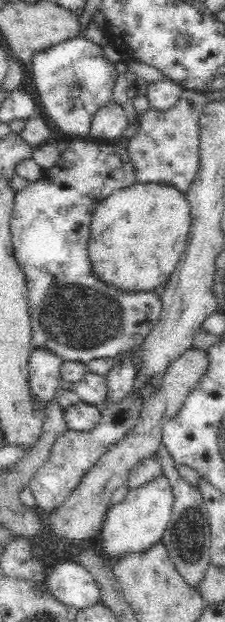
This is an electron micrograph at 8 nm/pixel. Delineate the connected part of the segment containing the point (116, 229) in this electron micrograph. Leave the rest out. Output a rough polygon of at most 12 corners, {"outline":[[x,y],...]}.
{"outline":[[137,183],[100,200],[92,273],[166,282],[188,248],[186,194]]}

